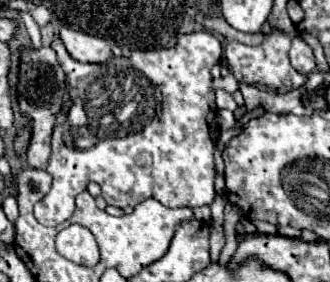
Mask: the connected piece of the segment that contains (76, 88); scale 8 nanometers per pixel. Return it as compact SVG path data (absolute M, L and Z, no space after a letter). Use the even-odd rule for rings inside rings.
M201 31L201 33L189 33L189 35L181 35L177 45L171 47L171 49L163 49L161 51L161 65L157 65L157 51L133 51L129 57L113 57L109 59L109 67L107 65L93 65L93 63L81 63L81 61L75 61L63 41L57 37L55 33L55 39L51 43L51 47L55 49L57 53L57 59L61 61L61 69L65 71L65 77L67 77L67 85L69 85L69 95L73 99L73 105L69 109L69 115L67 115L67 123L71 127L65 127L63 135L53 135L51 139L51 157L49 157L49 165L47 165L47 173L53 177L53 187L51 191L47 193L47 197L43 197L37 205L35 205L35 217L39 223L43 225L59 225L59 223L65 223L71 215L73 215L73 203L75 203L75 197L77 193L85 191L87 189L87 183L95 181L101 185L103 189L103 199L107 201L107 205L113 205L113 207L135 207L139 205L141 201L153 197L157 199L161 205L165 207L199 207L199 205L211 205L213 199L215 199L215 159L213 159L213 153L215 153L215 143L219 139L219 127L217 127L217 121L215 121L215 113L217 113L217 107L215 107L215 91L213 91L213 77L209 73L209 69L221 61L221 43L217 41L217 37L209 31ZM157 69L163 69L163 77L161 73L157 73ZM143 129L143 139L137 139L137 133L141 133Z

